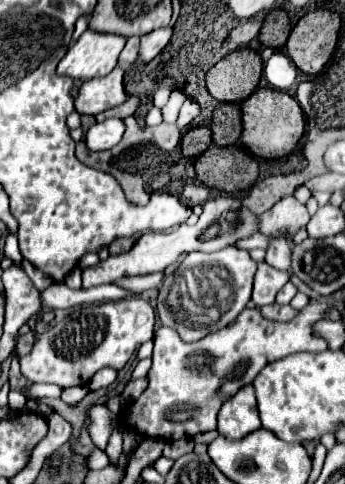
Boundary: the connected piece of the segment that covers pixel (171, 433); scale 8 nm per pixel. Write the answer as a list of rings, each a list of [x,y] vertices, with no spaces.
[[[308,304],[294,320],[282,324],[266,320],[258,308],[242,310],[232,326],[212,332],[198,342],[182,342],[174,328],[158,328],[154,334],[152,368],[148,374],[148,388],[138,400],[132,400],[122,418],[122,424],[146,438],[192,438],[198,432],[216,428],[216,414],[220,406],[232,398],[238,388],[250,384],[258,372],[274,360],[286,358],[294,352],[324,352],[326,342],[312,334],[310,324],[322,320],[326,304]]]

